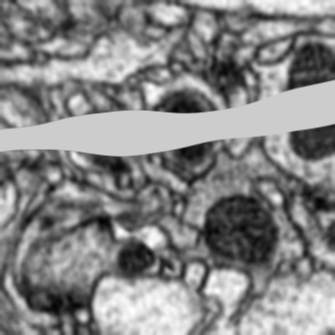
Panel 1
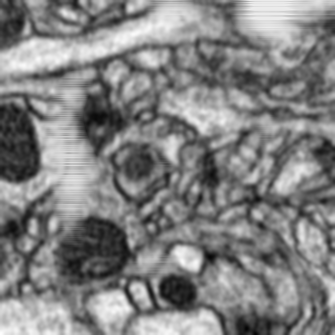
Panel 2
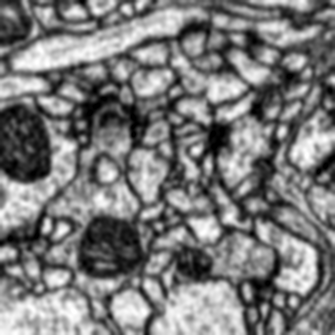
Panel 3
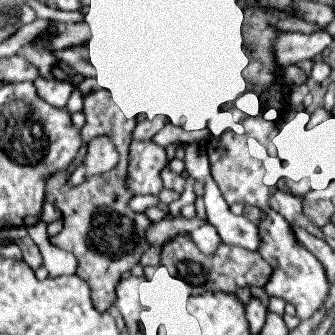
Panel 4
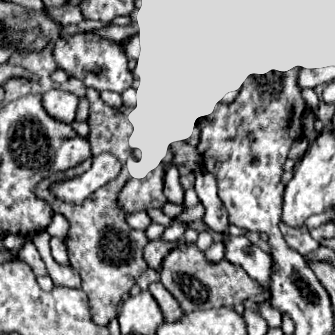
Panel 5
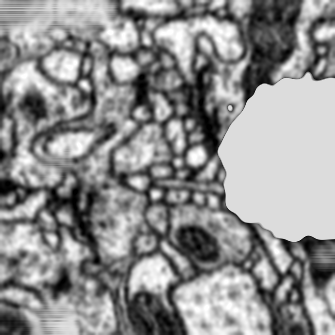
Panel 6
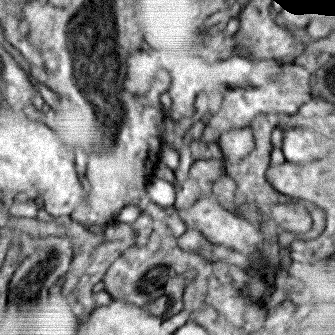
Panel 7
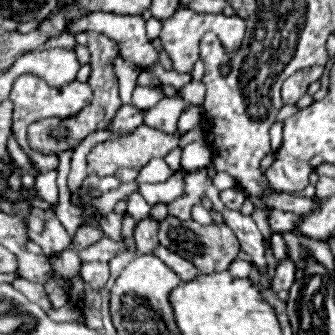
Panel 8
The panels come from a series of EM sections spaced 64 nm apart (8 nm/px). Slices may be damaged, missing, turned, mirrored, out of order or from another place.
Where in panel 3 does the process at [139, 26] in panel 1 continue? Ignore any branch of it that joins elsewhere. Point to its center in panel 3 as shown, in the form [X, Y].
[193, 44]

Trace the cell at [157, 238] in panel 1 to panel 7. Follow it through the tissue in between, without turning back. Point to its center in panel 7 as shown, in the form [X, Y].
[114, 232]

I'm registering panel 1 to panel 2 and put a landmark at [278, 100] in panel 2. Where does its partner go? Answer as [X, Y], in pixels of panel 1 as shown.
[42, 43]

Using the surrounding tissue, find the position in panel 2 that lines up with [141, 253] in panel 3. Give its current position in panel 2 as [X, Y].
[128, 254]

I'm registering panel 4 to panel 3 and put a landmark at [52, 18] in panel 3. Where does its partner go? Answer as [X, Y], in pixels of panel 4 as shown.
[53, 5]

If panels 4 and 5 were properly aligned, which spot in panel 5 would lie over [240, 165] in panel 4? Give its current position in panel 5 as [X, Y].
[247, 185]

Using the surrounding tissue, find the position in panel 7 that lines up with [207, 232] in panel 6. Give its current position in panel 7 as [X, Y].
[146, 268]

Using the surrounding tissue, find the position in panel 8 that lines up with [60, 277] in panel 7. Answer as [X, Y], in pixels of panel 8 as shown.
[284, 251]

